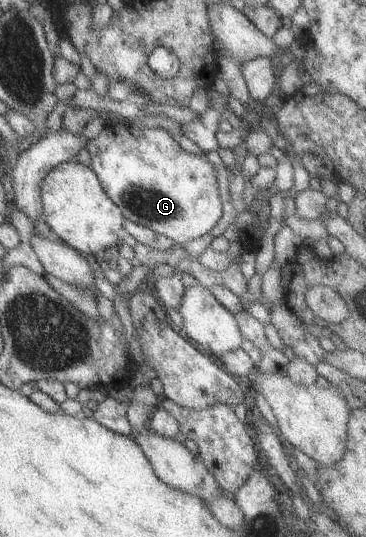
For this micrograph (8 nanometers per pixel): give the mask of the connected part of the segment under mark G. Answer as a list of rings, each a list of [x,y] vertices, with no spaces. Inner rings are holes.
[[[105,122],[97,137],[87,141],[85,149],[89,154],[89,169],[95,173],[103,193],[117,205],[124,220],[144,226],[167,238],[171,243],[204,237],[219,221],[221,202],[212,164],[203,153],[194,155],[184,151],[161,128],[145,129],[131,123]]]

